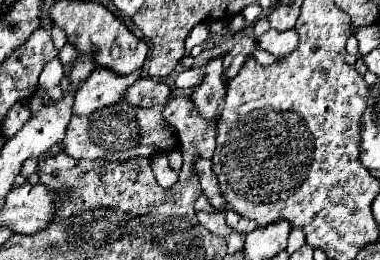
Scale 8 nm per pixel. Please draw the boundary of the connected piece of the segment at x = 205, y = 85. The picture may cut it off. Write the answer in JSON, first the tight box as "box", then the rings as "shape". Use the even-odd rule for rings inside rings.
{"box":[192,57,224,119],"shape":[[[214,57],[206,69],[204,69],[204,77],[200,81],[200,85],[196,87],[192,101],[196,103],[200,115],[204,119],[212,119],[220,115],[220,107],[222,107],[222,99],[224,99],[224,85],[222,85],[222,57]]]}

